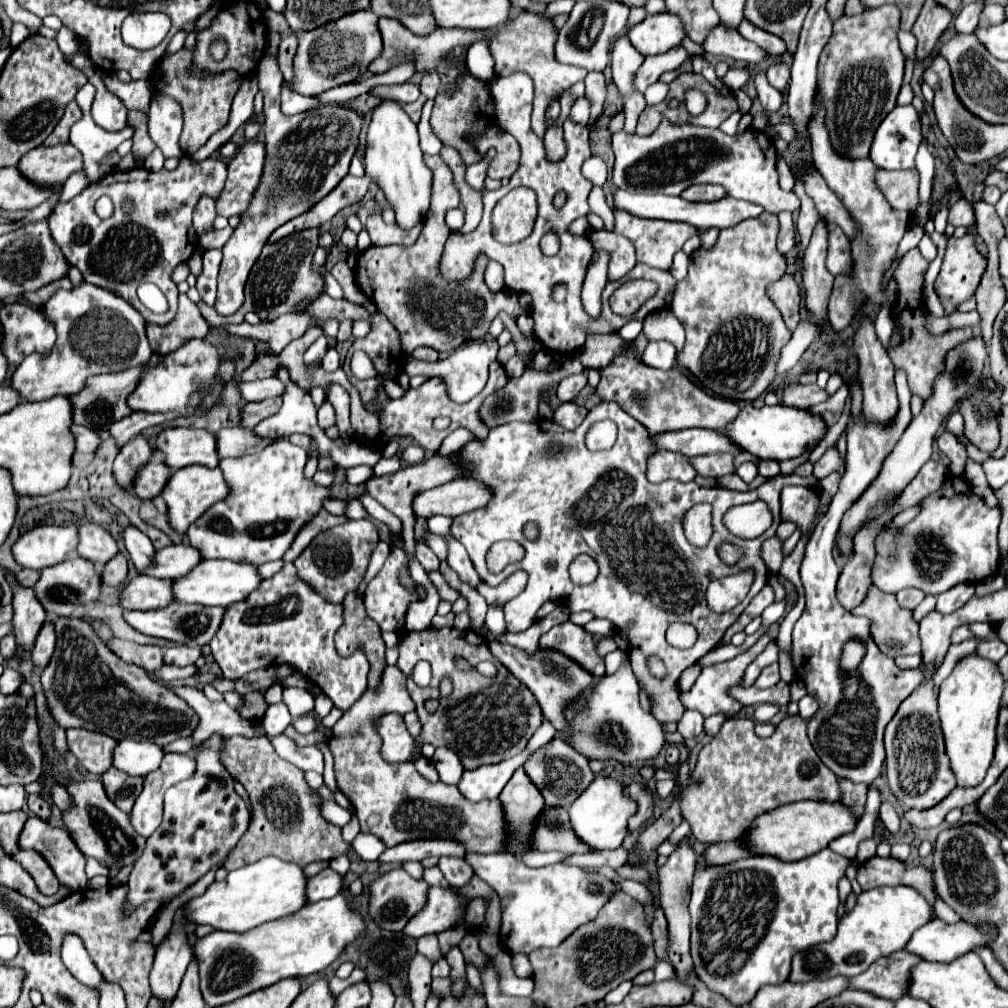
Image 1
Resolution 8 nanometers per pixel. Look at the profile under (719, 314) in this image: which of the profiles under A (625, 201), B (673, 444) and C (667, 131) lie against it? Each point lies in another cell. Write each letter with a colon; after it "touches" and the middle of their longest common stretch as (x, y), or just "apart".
A: touches (742, 220)
B: apart
C: touches (770, 212)

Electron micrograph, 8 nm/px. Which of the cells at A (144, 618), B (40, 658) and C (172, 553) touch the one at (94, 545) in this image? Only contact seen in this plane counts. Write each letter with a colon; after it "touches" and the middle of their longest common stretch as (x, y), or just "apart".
A: apart
B: apart
C: apart

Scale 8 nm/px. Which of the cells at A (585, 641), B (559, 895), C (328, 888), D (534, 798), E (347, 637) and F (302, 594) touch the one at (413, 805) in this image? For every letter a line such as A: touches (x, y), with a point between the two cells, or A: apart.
A: apart
B: touches (483, 853)
C: apart
D: touches (504, 823)
E: touches (379, 680)
F: touches (356, 701)

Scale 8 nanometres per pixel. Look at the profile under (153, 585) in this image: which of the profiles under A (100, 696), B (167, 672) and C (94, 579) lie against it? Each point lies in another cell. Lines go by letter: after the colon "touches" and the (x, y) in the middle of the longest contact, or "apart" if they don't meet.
A: apart
B: apart
C: apart

